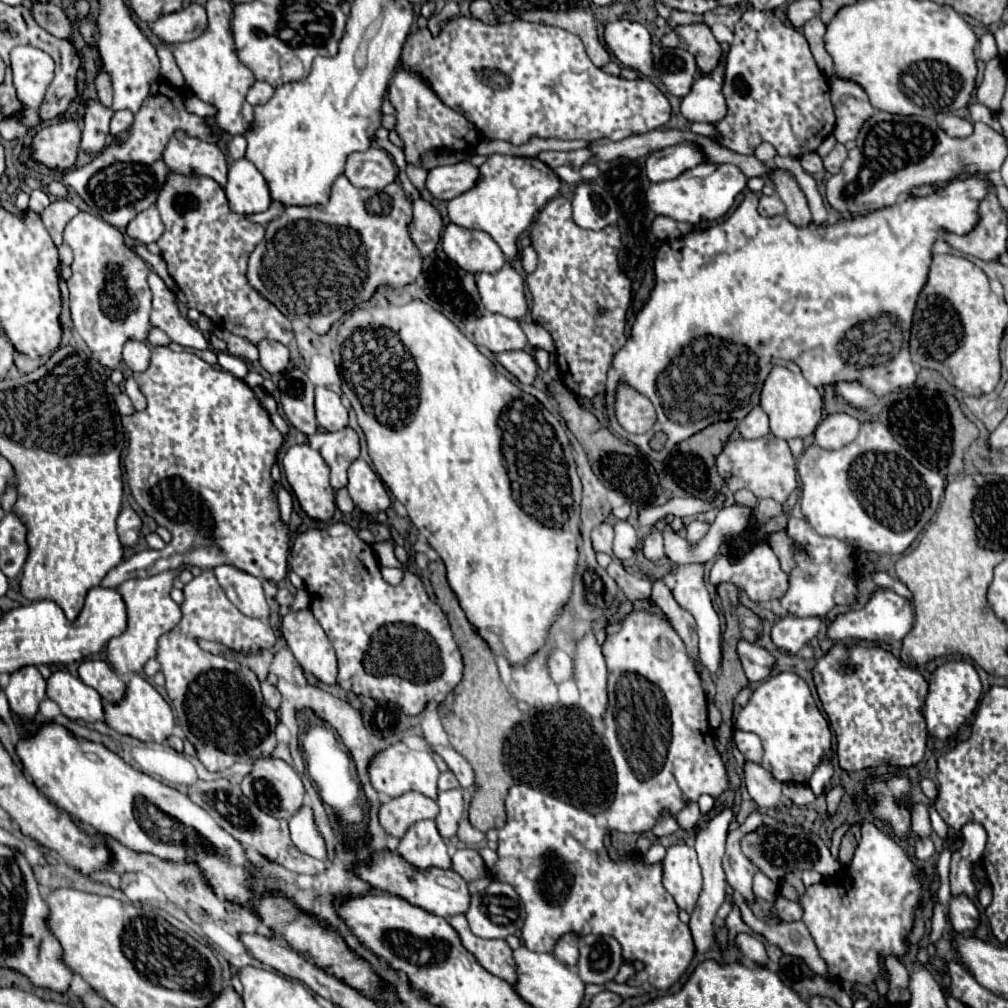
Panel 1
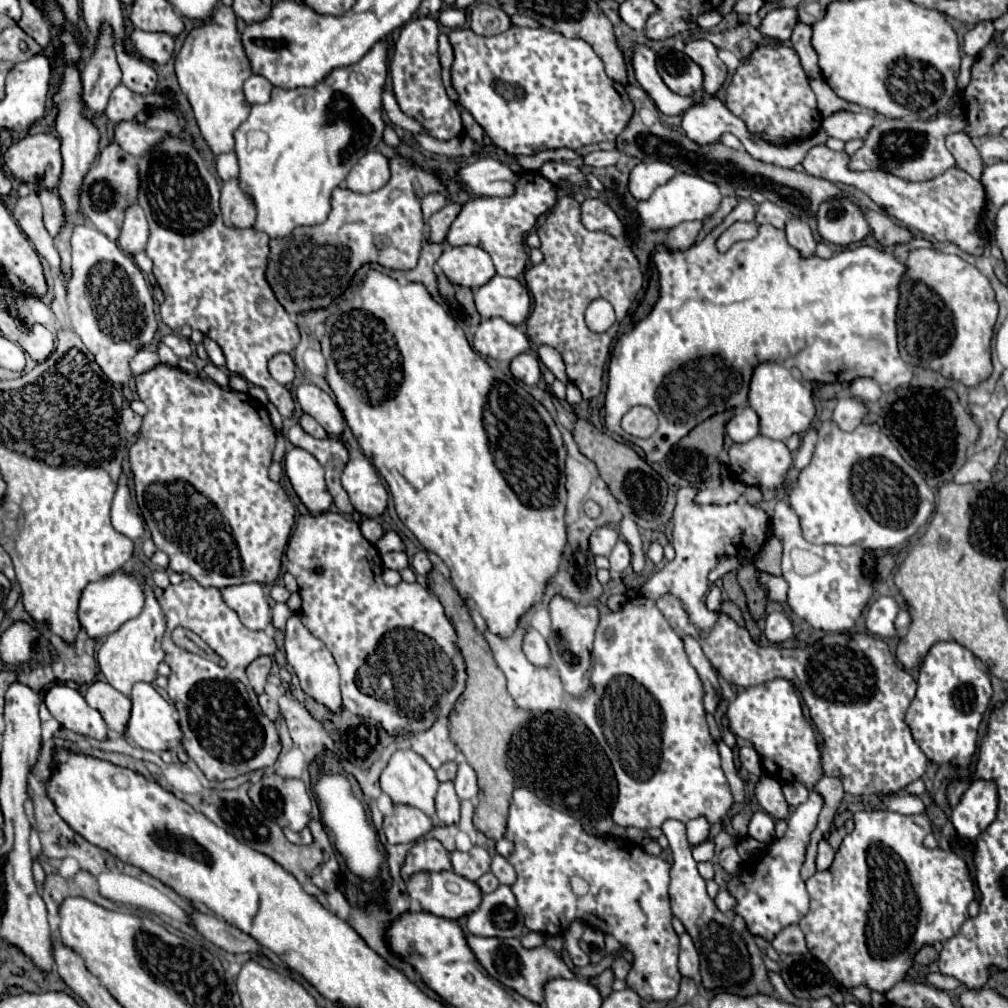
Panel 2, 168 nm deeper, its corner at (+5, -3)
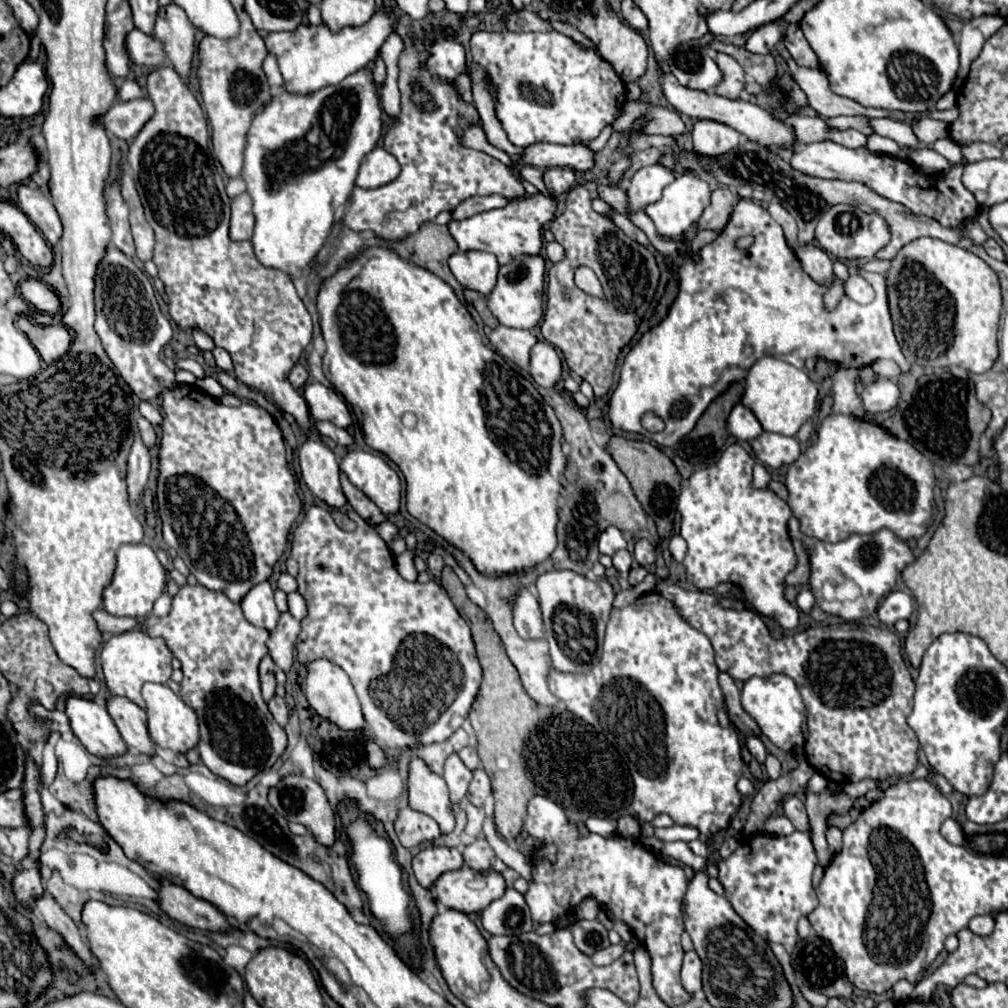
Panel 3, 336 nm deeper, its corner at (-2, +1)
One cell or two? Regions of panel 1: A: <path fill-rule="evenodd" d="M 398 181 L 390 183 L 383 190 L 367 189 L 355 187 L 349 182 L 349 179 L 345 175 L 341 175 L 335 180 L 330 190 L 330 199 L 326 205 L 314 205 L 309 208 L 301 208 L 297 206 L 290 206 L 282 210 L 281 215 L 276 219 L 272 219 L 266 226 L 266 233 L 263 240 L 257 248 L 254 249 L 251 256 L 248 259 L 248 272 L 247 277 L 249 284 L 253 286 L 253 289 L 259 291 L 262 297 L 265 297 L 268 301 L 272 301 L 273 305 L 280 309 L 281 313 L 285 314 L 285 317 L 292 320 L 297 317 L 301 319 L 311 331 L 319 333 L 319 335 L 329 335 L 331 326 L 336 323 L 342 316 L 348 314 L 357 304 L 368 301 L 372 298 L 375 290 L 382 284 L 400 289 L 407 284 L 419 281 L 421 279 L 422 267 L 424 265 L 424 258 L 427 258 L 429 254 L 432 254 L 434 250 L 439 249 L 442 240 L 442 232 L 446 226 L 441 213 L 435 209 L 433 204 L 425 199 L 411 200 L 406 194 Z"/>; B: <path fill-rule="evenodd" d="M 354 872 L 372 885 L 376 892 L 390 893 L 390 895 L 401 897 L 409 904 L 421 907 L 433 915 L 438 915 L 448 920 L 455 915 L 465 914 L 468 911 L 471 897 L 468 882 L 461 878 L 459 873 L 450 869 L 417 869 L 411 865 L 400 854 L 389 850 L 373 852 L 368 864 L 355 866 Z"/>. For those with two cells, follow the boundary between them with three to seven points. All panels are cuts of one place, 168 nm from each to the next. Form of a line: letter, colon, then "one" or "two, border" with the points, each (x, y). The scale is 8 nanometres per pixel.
A: two, border (412, 200), (412, 219), (409, 224), (409, 234), (423, 258)
B: one

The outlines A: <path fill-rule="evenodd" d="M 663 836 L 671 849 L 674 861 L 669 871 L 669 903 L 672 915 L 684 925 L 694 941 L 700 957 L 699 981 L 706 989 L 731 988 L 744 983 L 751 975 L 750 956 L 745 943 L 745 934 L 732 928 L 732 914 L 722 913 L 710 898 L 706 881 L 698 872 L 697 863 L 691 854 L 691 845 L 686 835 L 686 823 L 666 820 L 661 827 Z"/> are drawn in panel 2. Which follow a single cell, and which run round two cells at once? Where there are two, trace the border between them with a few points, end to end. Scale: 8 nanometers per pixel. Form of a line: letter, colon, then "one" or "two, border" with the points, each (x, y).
A: one

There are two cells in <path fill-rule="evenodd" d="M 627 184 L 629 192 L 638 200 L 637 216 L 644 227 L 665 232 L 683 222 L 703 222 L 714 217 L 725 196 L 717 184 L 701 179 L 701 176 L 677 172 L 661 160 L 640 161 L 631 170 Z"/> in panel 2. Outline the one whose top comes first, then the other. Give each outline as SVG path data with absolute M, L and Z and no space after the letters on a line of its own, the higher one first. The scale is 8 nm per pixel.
M661 160L640 161L629 175L629 192L638 201L647 200L656 188L666 184L675 174L676 168Z
M677 172L666 184L656 188L650 198L638 201L637 216L640 216L644 227L667 232L683 222L703 222L714 217L724 196L717 184L701 179L701 176Z

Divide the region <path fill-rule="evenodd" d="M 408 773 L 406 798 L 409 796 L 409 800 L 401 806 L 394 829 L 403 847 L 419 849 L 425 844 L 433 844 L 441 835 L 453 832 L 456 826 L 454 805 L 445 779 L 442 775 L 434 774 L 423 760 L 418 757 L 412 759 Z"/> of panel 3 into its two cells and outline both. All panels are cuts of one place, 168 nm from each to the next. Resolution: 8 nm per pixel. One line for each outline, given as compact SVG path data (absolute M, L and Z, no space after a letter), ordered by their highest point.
M416 757L408 770L406 804L433 818L441 835L450 834L456 826L454 805L442 775L434 774L423 760Z
M407 804L401 806L398 813L394 829L403 847L419 849L425 844L433 844L441 836L438 824L427 814L413 810Z

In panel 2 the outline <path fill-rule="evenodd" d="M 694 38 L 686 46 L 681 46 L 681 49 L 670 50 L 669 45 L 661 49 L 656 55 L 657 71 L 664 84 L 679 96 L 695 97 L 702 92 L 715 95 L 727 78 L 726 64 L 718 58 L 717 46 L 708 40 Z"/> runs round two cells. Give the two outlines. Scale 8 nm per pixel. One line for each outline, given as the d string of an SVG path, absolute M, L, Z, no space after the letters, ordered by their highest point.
M694 38L686 46L681 46L681 50L702 69L703 92L715 95L727 78L726 64L718 58L717 46L708 40Z
M666 45L656 55L657 71L664 84L679 96L695 97L703 92L703 73L680 48L670 50Z

